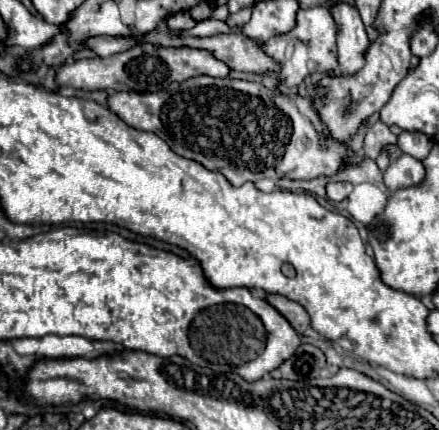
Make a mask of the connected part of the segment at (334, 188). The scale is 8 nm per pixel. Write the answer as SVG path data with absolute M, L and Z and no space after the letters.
M331 182L327 186L327 196L333 202L343 202L351 192L353 192L353 184L349 184L349 182Z

